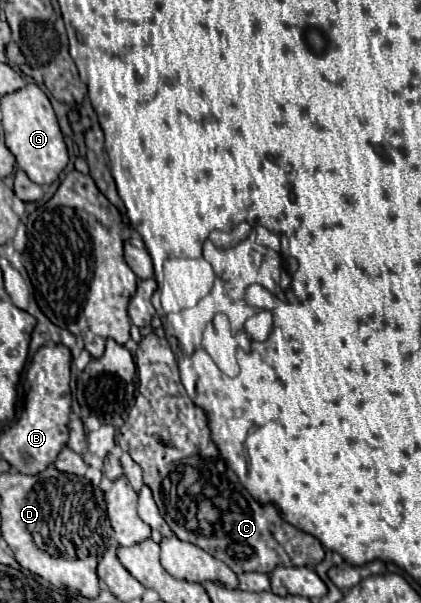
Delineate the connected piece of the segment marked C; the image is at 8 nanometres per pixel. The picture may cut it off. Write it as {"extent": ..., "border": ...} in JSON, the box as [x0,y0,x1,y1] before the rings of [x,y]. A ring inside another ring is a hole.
{"extent":[116,334,324,574],"border":[[[156,334],[144,336],[136,350],[136,368],[138,368],[138,396],[134,400],[134,408],[130,410],[126,422],[120,428],[120,434],[116,436],[116,444],[122,450],[126,450],[120,456],[124,476],[130,480],[136,492],[144,484],[152,490],[156,498],[156,506],[160,508],[160,514],[168,522],[172,532],[180,540],[192,542],[202,550],[206,550],[208,554],[212,554],[214,558],[222,560],[236,574],[240,572],[270,574],[278,564],[316,566],[318,562],[322,562],[324,558],[322,544],[314,536],[286,524],[276,512],[276,508],[270,508],[270,514],[266,514],[264,506],[246,492],[246,488],[238,482],[236,474],[222,462],[222,456],[210,438],[208,422],[204,418],[202,408],[198,408],[188,398],[180,382],[176,358],[166,338],[158,338]],[[280,536],[284,536],[288,542],[284,544],[284,550],[280,548]]]}

